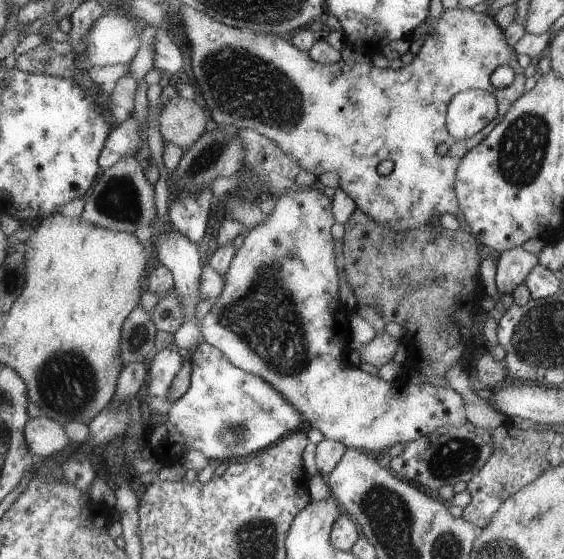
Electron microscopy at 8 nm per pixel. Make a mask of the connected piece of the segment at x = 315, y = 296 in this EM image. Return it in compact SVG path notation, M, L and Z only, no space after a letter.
M312 187L296 188L282 193L277 202L277 207L269 216L269 221L251 229L245 236L241 247L237 250L228 274L225 276L226 284L223 293L215 300L208 316L202 320L203 340L222 350L229 357L230 362L237 365L238 368L254 373L274 385L276 390L279 390L289 400L289 403L300 411L309 428L316 428L324 438L341 442L348 449L361 449L379 457L386 450L392 448L394 444L398 444L398 442L409 443L431 432L436 432L436 429L459 427L466 424L469 420L463 396L458 394L456 390L450 389L449 386L439 387L430 383L415 386L410 384L406 378L400 376L391 382L385 382L382 378L378 378L377 375L372 376L372 374L366 373L364 370L344 363L343 358L338 356L338 344L348 344L348 334L352 334L352 328L350 328L348 306L340 298L340 278L338 278L336 252L334 252L336 244L334 244L335 238L332 232L332 227L335 224L334 214L332 214L332 199L323 194L322 189L319 190Z

